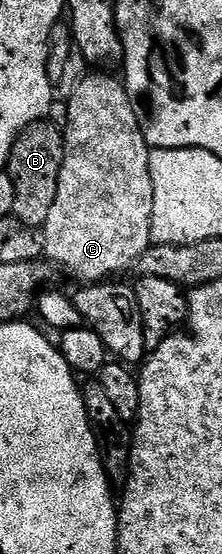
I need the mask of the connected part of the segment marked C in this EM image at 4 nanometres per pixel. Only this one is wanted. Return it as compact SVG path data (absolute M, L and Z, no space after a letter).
M88 72L77 85L74 93L67 99L67 125L64 124L63 148L65 157L62 159L61 174L58 177L56 200L49 216L47 216L42 229L45 233L45 257L62 270L67 269L81 283L106 282L116 278L117 275L138 262L140 256L152 246L151 229L153 213L153 181L149 173L149 157L151 148L145 141L139 118L136 115L135 105L128 95L126 84L118 77L107 73Z

